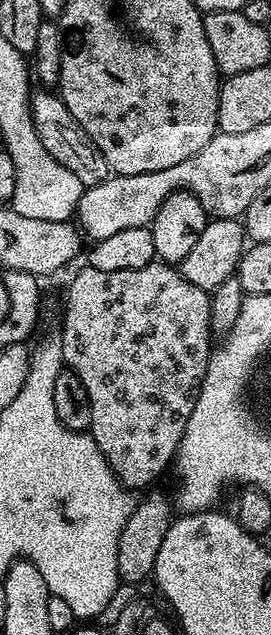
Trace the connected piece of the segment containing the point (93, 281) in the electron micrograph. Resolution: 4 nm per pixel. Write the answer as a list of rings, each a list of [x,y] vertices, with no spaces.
[[[155,261],[146,268],[134,268],[126,272],[98,272],[98,268],[85,265],[72,278],[68,286],[68,295],[64,298],[64,327],[58,330],[62,340],[62,356],[67,369],[73,370],[82,380],[86,388],[86,396],[90,396],[90,416],[92,425],[90,433],[92,439],[98,444],[102,456],[107,460],[108,466],[115,472],[120,483],[129,491],[137,492],[143,486],[148,486],[164,469],[173,465],[176,450],[180,446],[182,436],[186,432],[186,424],[190,420],[190,412],[194,412],[196,397],[200,391],[202,380],[206,376],[208,360],[214,349],[214,331],[212,328],[212,299],[209,291],[198,288],[198,284],[190,284],[180,275],[175,265],[167,262]]]

